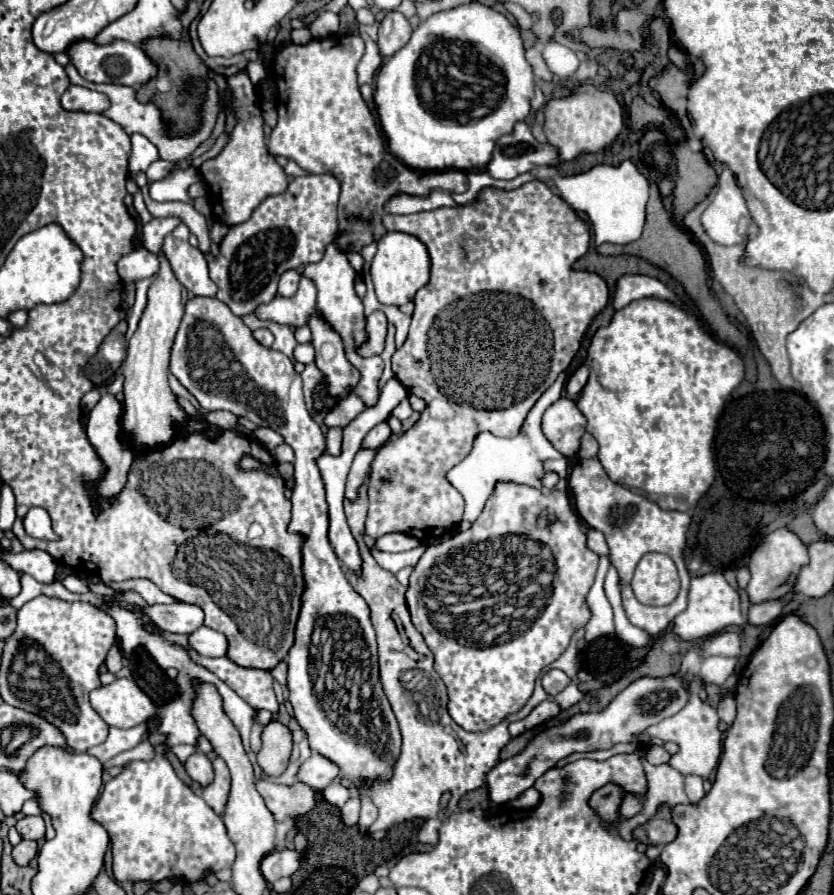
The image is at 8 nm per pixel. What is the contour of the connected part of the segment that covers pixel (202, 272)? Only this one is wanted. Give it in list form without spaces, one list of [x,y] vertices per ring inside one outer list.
[[[178,225],[162,245],[162,253],[170,261],[170,267],[176,275],[176,279],[194,295],[202,297],[214,297],[216,285],[208,277],[208,265],[198,247],[192,247],[188,243],[190,231],[186,225]]]

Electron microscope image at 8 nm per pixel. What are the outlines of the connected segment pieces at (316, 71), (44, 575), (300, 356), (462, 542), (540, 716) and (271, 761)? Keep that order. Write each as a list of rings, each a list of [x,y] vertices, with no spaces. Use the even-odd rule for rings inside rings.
[[[334,35],[318,41],[312,39],[306,45],[288,43],[274,57],[280,103],[278,123],[270,133],[268,151],[294,159],[308,173],[332,173],[340,181],[340,237],[336,243],[342,251],[360,251],[386,233],[382,225],[384,201],[392,193],[424,195],[430,189],[462,193],[468,187],[464,171],[418,173],[386,149],[376,119],[366,107],[356,83],[356,65],[362,55],[364,41],[358,35]]]
[[[40,549],[22,551],[22,553],[4,553],[4,561],[18,569],[20,573],[28,573],[42,583],[52,583],[56,573],[56,559]]]
[[[304,343],[304,345],[296,345],[294,349],[294,359],[308,365],[314,361],[314,347],[310,343]]]
[[[512,483],[496,485],[492,497],[486,501],[482,515],[472,523],[472,527],[468,531],[458,531],[454,537],[444,539],[440,543],[434,543],[424,551],[424,555],[420,557],[418,565],[414,567],[414,571],[410,575],[410,585],[406,591],[406,603],[408,603],[408,611],[412,615],[414,627],[422,633],[426,645],[434,653],[434,669],[442,677],[442,681],[446,683],[448,701],[450,701],[448,713],[462,729],[488,731],[494,725],[498,725],[500,721],[504,721],[510,713],[516,713],[524,707],[524,703],[530,699],[530,695],[534,691],[534,681],[540,675],[540,671],[546,665],[550,665],[552,661],[556,661],[560,657],[560,653],[568,647],[572,633],[586,625],[590,613],[588,613],[588,605],[586,605],[584,597],[586,597],[588,589],[592,587],[596,567],[598,567],[598,555],[586,547],[586,531],[582,529],[582,523],[572,509],[568,493],[566,491],[550,491],[548,493],[542,489],[532,489],[528,485],[512,485]],[[540,517],[546,517],[548,524],[540,525],[538,523]],[[474,587],[490,587],[496,591],[494,593],[482,593],[480,597],[476,597],[476,595],[472,595]]]
[[[546,699],[540,705],[536,705],[526,719],[516,721],[516,723],[510,723],[510,735],[512,737],[518,737],[518,735],[522,735],[522,733],[526,733],[530,729],[536,729],[536,727],[548,723],[550,719],[554,719],[558,715],[558,711],[560,711],[558,705],[552,699]]]
[[[270,721],[262,729],[262,749],[258,751],[258,765],[266,775],[280,775],[288,767],[292,753],[292,735],[280,721]]]

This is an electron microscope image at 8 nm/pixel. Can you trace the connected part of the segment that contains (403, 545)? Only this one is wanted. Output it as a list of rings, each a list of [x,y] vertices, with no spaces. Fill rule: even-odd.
[[[388,533],[380,539],[376,539],[376,549],[380,551],[390,551],[390,553],[400,553],[400,551],[410,551],[418,547],[420,541],[416,537],[408,537],[404,533]]]

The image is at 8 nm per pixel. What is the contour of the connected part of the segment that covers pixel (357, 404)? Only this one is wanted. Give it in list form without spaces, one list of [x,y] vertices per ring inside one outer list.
[[[356,393],[348,395],[346,399],[342,399],[334,409],[330,409],[330,413],[326,415],[324,423],[328,427],[346,427],[352,419],[356,419],[362,411],[366,409],[364,401],[360,397],[356,397]]]

